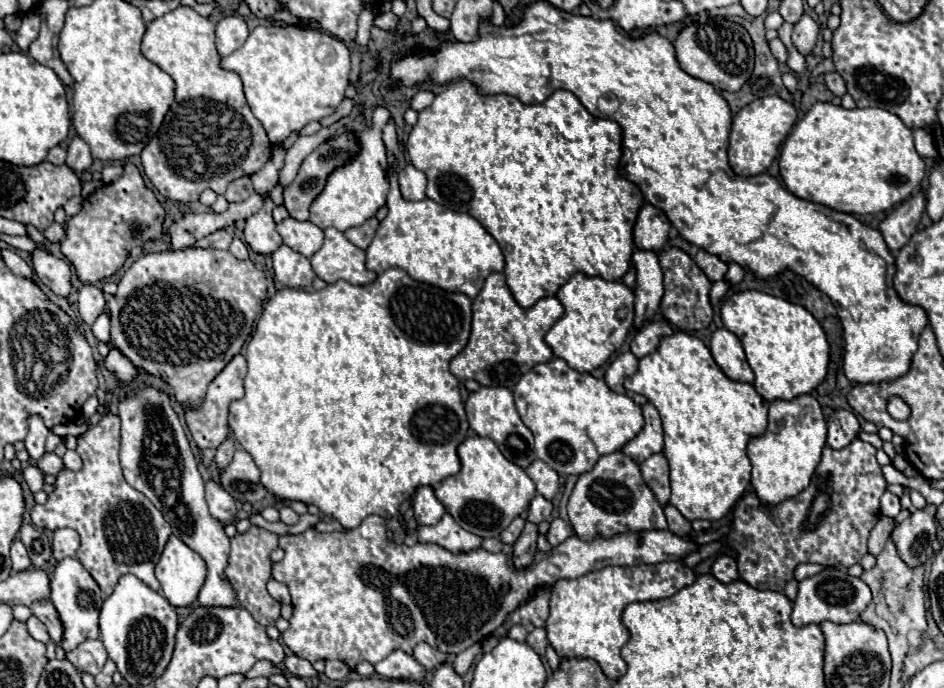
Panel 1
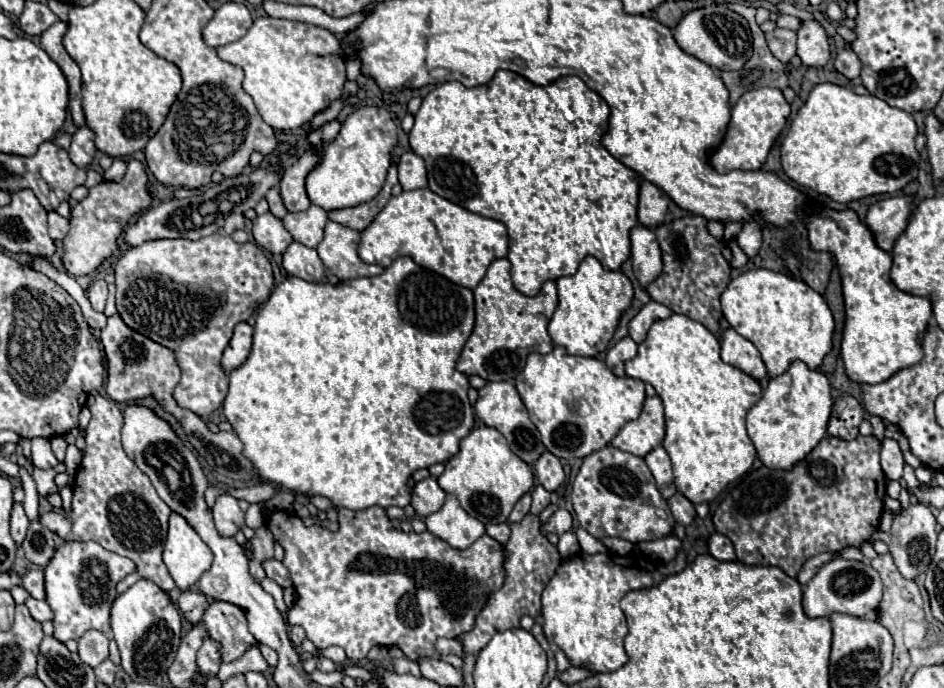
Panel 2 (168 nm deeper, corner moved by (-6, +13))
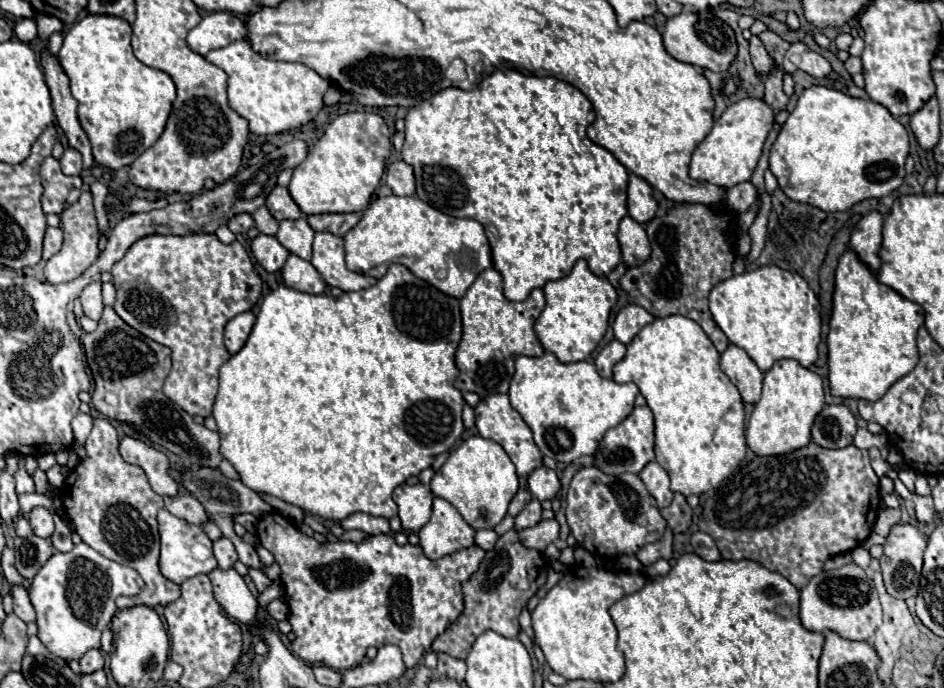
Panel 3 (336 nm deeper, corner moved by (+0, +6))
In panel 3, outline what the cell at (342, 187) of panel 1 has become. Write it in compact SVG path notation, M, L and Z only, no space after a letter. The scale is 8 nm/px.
M356 111L356 113L340 115L332 121L332 125L326 129L326 133L310 149L308 157L294 169L288 191L304 215L364 211L370 203L370 195L376 191L376 187L384 175L384 167L386 167L386 161L390 157L390 151L392 151L390 131L388 131L386 121L378 113Z

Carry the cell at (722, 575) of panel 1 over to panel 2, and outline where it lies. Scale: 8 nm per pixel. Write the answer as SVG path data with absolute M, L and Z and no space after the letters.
M718 532L708 538L708 552L718 560L736 560L732 542L724 534L718 534Z

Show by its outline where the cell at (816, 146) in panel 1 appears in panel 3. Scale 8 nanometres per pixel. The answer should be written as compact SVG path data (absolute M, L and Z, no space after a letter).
M814 85L798 97L796 109L788 115L788 121L778 133L778 139L770 149L770 171L792 201L816 205L828 213L848 211L864 199L886 197L896 191L906 177L904 161L908 151L908 131L888 113L888 109L870 99L854 99L842 91Z

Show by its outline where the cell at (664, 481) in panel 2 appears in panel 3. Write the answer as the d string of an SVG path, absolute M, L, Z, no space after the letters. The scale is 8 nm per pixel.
M650 461L640 471L640 479L648 487L650 495L656 499L656 503L658 503L660 509L664 509L664 507L670 505L670 501L674 497L674 493L670 491L670 479L668 479L668 473L656 461Z

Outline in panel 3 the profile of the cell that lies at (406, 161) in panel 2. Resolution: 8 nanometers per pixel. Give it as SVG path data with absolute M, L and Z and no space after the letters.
M394 161L388 165L386 171L386 183L394 191L394 195L414 195L414 171L404 161Z

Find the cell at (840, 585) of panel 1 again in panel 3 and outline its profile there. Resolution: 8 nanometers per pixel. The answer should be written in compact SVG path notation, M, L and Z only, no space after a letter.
M856 563L822 571L800 591L800 619L808 631L832 629L852 641L868 641L882 621L882 609L872 579Z

